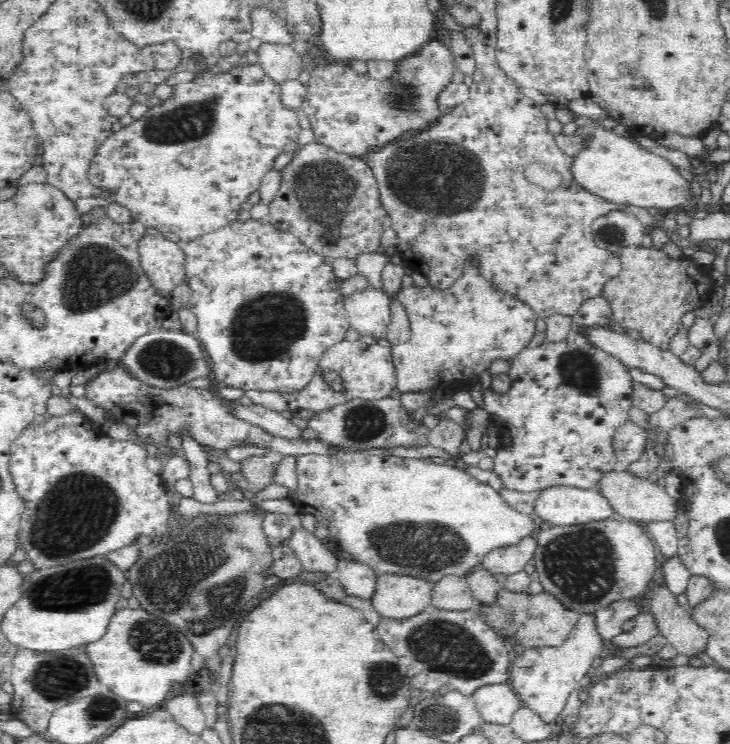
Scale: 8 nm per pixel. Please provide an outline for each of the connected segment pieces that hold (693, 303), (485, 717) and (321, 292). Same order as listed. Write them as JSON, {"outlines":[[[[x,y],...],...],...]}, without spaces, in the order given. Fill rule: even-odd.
{"outlines":[[[[638,245],[637,247],[622,247],[615,252],[621,263],[621,270],[617,275],[609,278],[603,286],[602,294],[610,301],[615,322],[628,330],[640,332],[642,339],[662,349],[669,346],[669,340],[681,324],[684,312],[699,308],[709,298],[712,283],[708,270],[696,269],[690,261],[683,258],[674,261],[663,251],[652,250]]],[[[509,683],[481,684],[470,695],[483,722],[508,724],[511,714],[522,706]]],[[[248,219],[247,221],[230,221],[215,231],[208,234],[201,234],[195,239],[181,244],[184,253],[184,278],[183,282],[190,290],[190,298],[187,302],[187,309],[197,320],[197,339],[201,342],[207,357],[211,363],[212,379],[216,387],[229,386],[269,391],[297,391],[304,383],[309,381],[313,375],[314,367],[318,359],[331,346],[344,340],[347,328],[340,328],[340,287],[336,282],[336,275],[332,266],[324,262],[324,256],[316,250],[308,247],[303,240],[294,233],[278,230],[266,220]]]]}

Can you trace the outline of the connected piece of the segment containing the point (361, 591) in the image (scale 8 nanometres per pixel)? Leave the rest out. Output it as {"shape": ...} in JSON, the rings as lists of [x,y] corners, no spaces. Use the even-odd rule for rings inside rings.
{"shape":[[[337,559],[333,575],[341,582],[348,595],[367,603],[375,594],[377,572],[367,563],[356,559]]]}

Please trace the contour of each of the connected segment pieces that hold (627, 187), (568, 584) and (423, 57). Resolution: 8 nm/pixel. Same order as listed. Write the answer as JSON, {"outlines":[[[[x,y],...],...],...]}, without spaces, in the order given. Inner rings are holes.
{"outlines":[[[[596,128],[591,143],[574,156],[572,173],[594,195],[610,202],[658,208],[663,213],[672,213],[678,208],[689,207],[690,180],[678,172],[668,158],[654,154],[652,150],[638,145],[628,136],[618,135],[613,130]]],[[[615,514],[609,517],[602,518],[602,520],[592,520],[592,522],[582,522],[582,524],[570,525],[570,526],[556,526],[554,528],[548,528],[548,530],[537,530],[537,534],[534,537],[536,542],[535,550],[533,552],[535,565],[535,579],[543,586],[543,590],[554,594],[564,606],[567,606],[569,610],[578,613],[594,613],[596,608],[600,606],[608,606],[612,604],[614,600],[618,598],[638,598],[642,597],[645,588],[648,586],[652,576],[656,574],[656,558],[654,557],[654,543],[651,538],[645,533],[644,528],[639,522],[632,522],[629,519],[621,518]]],[[[434,41],[400,59],[395,66],[384,78],[356,73],[342,63],[313,69],[300,108],[312,125],[314,142],[340,154],[364,158],[368,152],[436,124],[443,115],[438,98],[454,70],[452,53]]]]}

